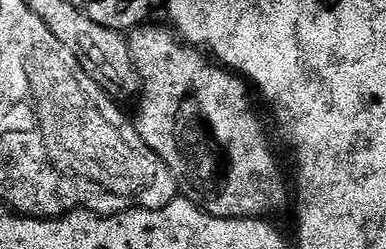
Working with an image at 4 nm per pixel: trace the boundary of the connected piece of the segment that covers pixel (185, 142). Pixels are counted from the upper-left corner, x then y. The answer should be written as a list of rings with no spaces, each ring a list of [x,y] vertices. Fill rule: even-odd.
[[[145,23],[133,30],[130,33],[130,44],[132,46],[132,58],[134,59],[134,63],[136,64],[136,70],[140,73],[140,92],[138,94],[138,102],[140,101],[140,106],[137,107],[136,113],[134,112],[134,124],[136,126],[136,130],[138,131],[138,135],[142,135],[142,139],[146,139],[146,147],[150,147],[150,151],[154,151],[157,155],[159,155],[163,161],[166,163],[166,167],[170,167],[170,171],[173,175],[177,177],[182,182],[183,188],[184,185],[188,189],[192,189],[189,193],[186,193],[187,200],[193,201],[195,205],[198,206],[199,209],[206,210],[210,215],[214,215],[215,217],[225,217],[226,219],[238,219],[239,217],[251,217],[253,219],[260,219],[263,218],[265,215],[264,213],[276,213],[279,211],[280,208],[283,207],[284,204],[289,204],[290,201],[290,181],[284,178],[284,169],[280,166],[280,161],[276,158],[276,153],[272,150],[272,145],[268,142],[268,133],[264,130],[264,121],[262,118],[256,114],[256,105],[252,102],[253,94],[250,92],[250,85],[245,78],[235,74],[230,69],[225,69],[223,65],[217,63],[215,60],[209,59],[201,50],[185,43],[171,28],[165,27],[163,29],[160,25],[152,25],[153,23]]]

